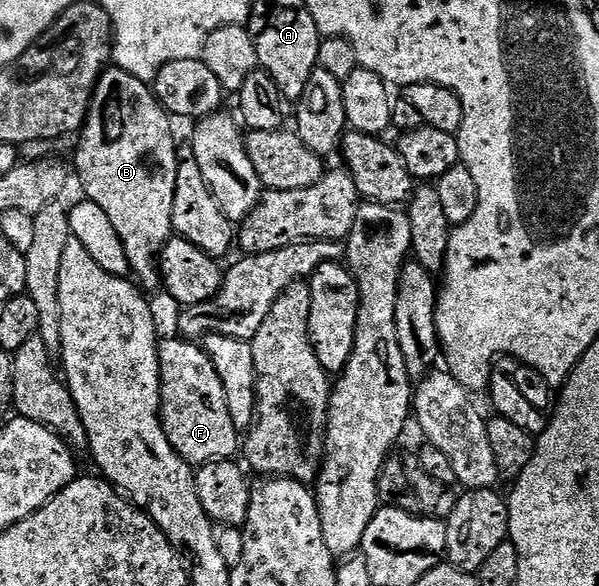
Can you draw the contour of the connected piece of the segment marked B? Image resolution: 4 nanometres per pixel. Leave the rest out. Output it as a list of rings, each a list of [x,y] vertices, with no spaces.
[[[114,65],[108,66],[95,86],[81,132],[83,140],[75,151],[75,167],[73,163],[74,174],[75,171],[79,174],[79,183],[83,186],[82,194],[105,209],[113,229],[117,229],[117,237],[121,237],[121,245],[125,245],[125,257],[129,257],[134,282],[147,293],[160,290],[159,254],[173,235],[173,193],[177,189],[177,165],[181,155],[175,152],[171,123],[172,116],[159,104],[148,84],[133,77],[133,73],[125,73]]]

